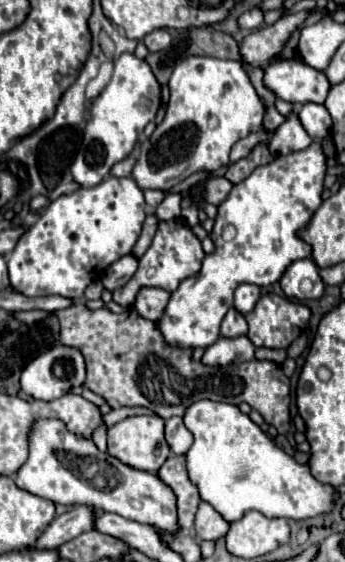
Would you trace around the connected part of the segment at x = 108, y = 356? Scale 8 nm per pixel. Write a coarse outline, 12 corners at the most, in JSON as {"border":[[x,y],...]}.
{"border":[[135,308],[55,314],[111,408],[247,402],[287,434],[275,362],[207,368]]}

